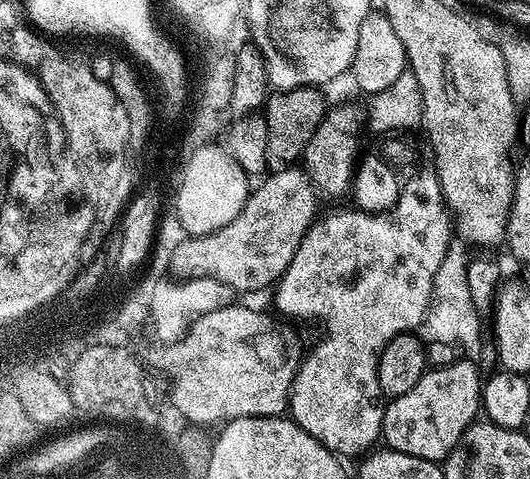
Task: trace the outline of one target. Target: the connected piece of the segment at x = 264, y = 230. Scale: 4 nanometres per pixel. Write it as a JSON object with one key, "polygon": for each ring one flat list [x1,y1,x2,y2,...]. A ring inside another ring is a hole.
{"polygon":[[266,177,260,186,250,193,239,216,235,216,231,224,210,234,186,237,186,242,174,248,169,266,177,273,174,275,178,279,213,278,230,285,237,292,272,287,280,279,314,217,309,215,309,210,305,210,305,214,297,210,297,218,301,218,301,222,277,222,277,182,270,182]]}

